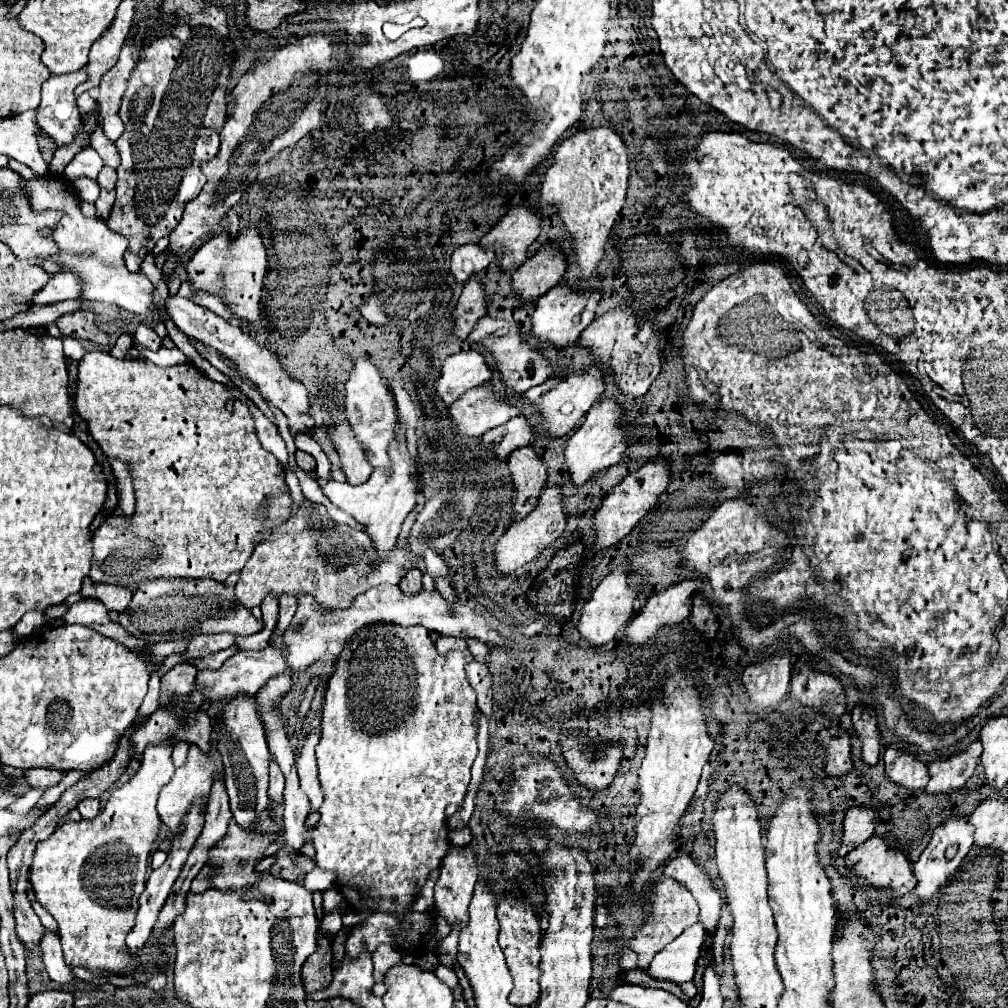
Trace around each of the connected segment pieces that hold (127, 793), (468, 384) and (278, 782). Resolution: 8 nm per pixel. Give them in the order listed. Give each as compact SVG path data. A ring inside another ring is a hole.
M174 740L146 746L140 770L130 782L112 790L110 800L94 820L66 820L48 840L36 846L30 884L40 906L58 922L64 960L70 966L82 966L100 976L110 976L102 970L126 972L140 966L140 956L130 956L124 940L134 926L138 896L148 876L150 850L158 836L158 792L174 774L172 748ZM104 874L130 876L124 886L102 888L100 876Z
M478 350L458 352L446 358L442 374L436 380L436 392L446 404L456 402L466 390L480 386L492 378L484 356Z
M272 758L270 760L270 788L268 788L268 796L270 796L270 804L274 804L274 808L282 806L282 792L284 792L284 774L282 774L278 762Z

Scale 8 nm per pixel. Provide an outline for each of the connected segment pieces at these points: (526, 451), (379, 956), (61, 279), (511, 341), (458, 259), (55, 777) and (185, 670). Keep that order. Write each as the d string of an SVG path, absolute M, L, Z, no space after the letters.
M530 446L514 450L508 458L508 468L514 474L514 486L518 494L514 510L518 512L518 518L524 518L530 510L536 508L540 494L546 488L548 468Z
M381 944L372 953L373 976L376 982L382 982L386 970L402 962L402 956L397 946Z
M60 272L50 278L44 292L38 292L34 304L56 304L66 298L76 298L82 294L82 280L72 272Z
M484 316L480 322L478 322L478 328L474 328L474 332L470 332L468 336L472 342L480 342L482 346L486 346L494 358L496 358L496 368L500 370L502 378L504 378L504 384L506 384L506 394L522 394L526 392L528 388L536 386L536 384L542 384L546 382L554 368L550 366L550 362L534 348L530 346L524 338L522 338L522 332L520 332L520 324L516 322L506 322L506 320L496 320L496 318L490 318L490 316Z
M478 242L464 244L452 252L452 274L460 282L468 282L472 274L482 272L492 260L496 252L492 248L482 248Z
M34 768L30 772L26 772L26 780L30 786L36 788L52 788L62 780L64 772L52 770L52 768Z
M178 664L174 670L162 676L162 690L160 690L160 706L164 706L170 694L190 694L194 688L196 666L192 664Z

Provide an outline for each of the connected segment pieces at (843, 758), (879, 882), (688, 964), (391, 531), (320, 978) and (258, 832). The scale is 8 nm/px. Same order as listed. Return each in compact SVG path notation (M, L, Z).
M838 726L826 728L818 734L816 744L824 746L828 750L826 756L826 774L828 776L844 776L852 770L852 758L850 758L850 734Z
M872 836L870 840L866 840L864 844L860 844L856 850L846 854L846 864L854 870L854 874L858 878L864 878L868 882L872 882L874 886L878 886L880 890L884 890L886 896L892 894L908 894L914 890L916 886L916 876L912 870L912 860L906 852L898 850L896 846L892 846L886 836Z
M700 922L686 928L676 940L672 940L662 952L658 952L648 968L652 978L670 980L674 984L684 984L694 978L696 960L704 942L704 926Z
M398 424L394 430L394 440L388 446L388 456L390 456L390 468L374 468L370 480L360 486L350 486L346 482L334 482L334 480L320 480L320 488L324 496L338 506L340 510L352 514L360 524L364 524L366 532L372 536L374 546L376 546L376 564L382 562L388 552L396 544L396 536L400 534L400 526L408 512L416 504L416 494L420 490L420 472L418 472L418 462L416 456L408 450L408 440L406 432Z
M318 930L318 948L316 952L302 964L302 984L306 992L322 990L330 984L334 972L332 958L332 936L322 934Z
M266 810L258 814L258 818L254 820L254 826L248 830L240 828L236 824L236 820L232 818L226 836L210 850L208 860L206 860L206 864L210 864L214 868L214 886L212 888L228 892L228 890L240 890L240 888L258 884L260 872L256 872L254 866L256 866L256 862L260 862L264 858L266 848L276 840L276 834L280 828L282 826L278 824L274 812L266 812Z

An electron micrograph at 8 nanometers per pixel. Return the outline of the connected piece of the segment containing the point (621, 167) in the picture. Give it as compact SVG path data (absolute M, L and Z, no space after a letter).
M612 128L580 130L566 138L544 174L542 200L556 200L556 210L574 238L578 264L584 276L590 276L604 256L604 244L626 198L628 174L630 160L624 138Z

